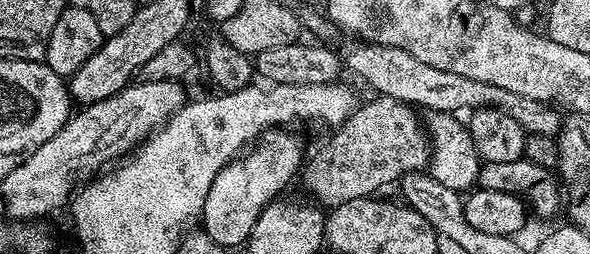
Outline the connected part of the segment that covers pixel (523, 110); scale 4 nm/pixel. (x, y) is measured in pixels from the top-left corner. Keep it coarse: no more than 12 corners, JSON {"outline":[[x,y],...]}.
{"outline":[[353,43],[343,65],[374,94],[457,115],[492,107],[556,138],[552,104],[472,81],[399,47]]}

